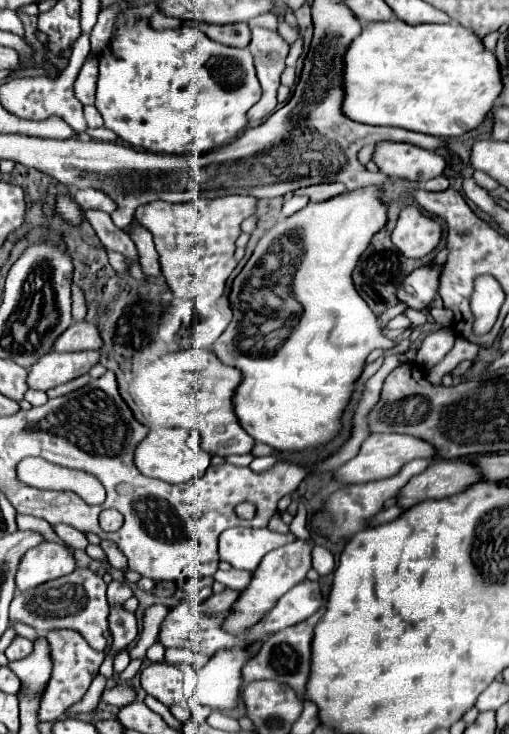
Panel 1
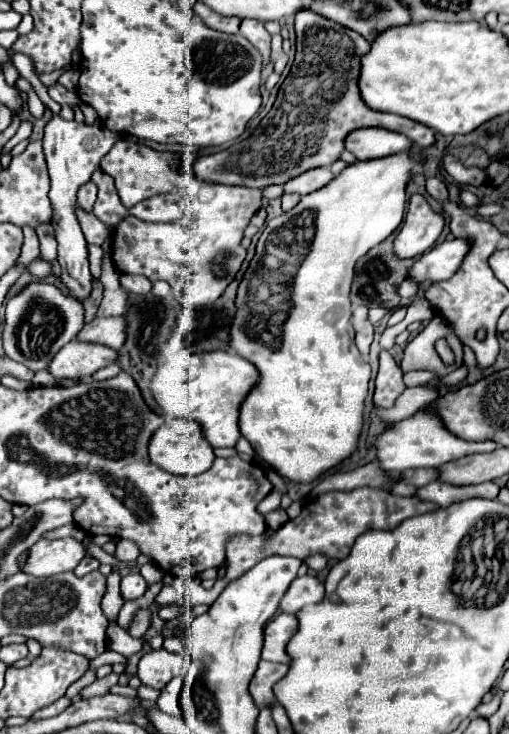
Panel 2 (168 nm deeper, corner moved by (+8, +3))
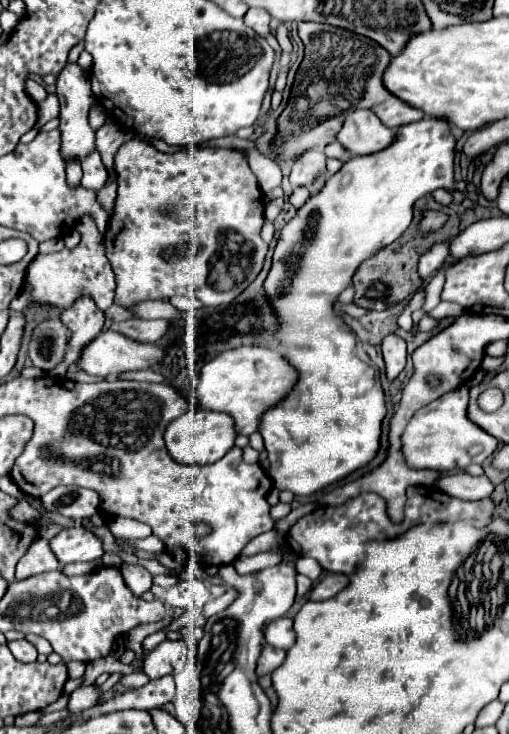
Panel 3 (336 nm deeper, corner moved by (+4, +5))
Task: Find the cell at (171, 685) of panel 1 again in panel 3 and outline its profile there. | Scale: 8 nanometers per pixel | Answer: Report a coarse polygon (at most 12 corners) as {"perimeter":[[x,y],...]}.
{"perimeter":[[183,639],[163,641],[143,661],[149,679],[179,675],[187,661]]}

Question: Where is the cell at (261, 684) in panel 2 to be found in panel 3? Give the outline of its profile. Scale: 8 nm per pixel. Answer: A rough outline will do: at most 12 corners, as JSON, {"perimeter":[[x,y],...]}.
{"perimeter":[[265,649],[257,661],[257,677],[273,673],[285,661],[283,649]]}

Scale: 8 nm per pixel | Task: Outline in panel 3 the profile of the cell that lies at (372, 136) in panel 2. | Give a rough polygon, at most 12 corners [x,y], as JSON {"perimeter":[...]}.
{"perimeter":[[369,109],[345,117],[337,141],[351,155],[387,149],[397,131]]}

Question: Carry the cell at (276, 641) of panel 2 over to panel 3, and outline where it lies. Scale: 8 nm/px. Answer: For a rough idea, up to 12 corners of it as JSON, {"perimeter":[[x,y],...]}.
{"perimeter":[[279,617],[265,627],[265,641],[287,651],[295,643],[293,619]]}

